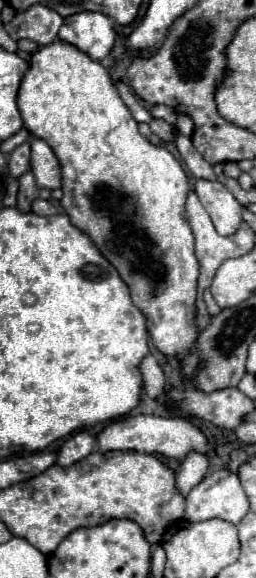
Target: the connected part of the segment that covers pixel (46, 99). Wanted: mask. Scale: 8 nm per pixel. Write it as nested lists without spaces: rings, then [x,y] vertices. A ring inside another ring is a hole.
[[[53,41],[53,45],[41,45],[35,53],[31,53],[29,59],[29,69],[25,71],[19,91],[17,91],[17,107],[19,113],[23,117],[23,127],[33,135],[33,137],[41,137],[43,141],[49,143],[49,147],[55,151],[61,167],[63,167],[63,199],[59,201],[63,211],[67,213],[71,225],[75,225],[77,229],[81,229],[91,241],[93,245],[99,249],[99,253],[119,271],[119,277],[123,279],[123,283],[129,287],[131,291],[131,299],[133,305],[143,313],[143,317],[147,319],[147,329],[151,335],[153,345],[169,359],[181,359],[187,351],[193,349],[193,341],[195,341],[195,325],[193,325],[193,315],[195,315],[195,297],[197,297],[197,275],[199,275],[199,263],[193,255],[193,233],[191,227],[185,219],[185,199],[189,193],[189,183],[187,183],[187,175],[183,171],[183,167],[179,165],[179,161],[165,149],[165,147],[155,147],[151,145],[139,131],[137,131],[137,123],[133,119],[133,115],[129,113],[129,109],[125,107],[125,103],[121,101],[107,69],[93,61],[89,55],[81,53],[75,45],[69,45],[65,41]]]

